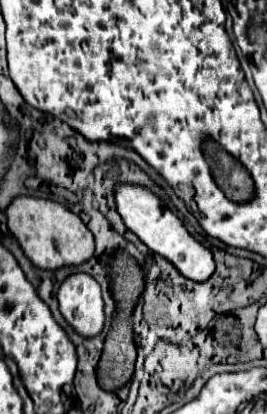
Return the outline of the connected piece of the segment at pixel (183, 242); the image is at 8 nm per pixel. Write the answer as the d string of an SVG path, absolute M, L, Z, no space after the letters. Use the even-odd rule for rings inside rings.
M119 184L115 190L115 200L117 200L117 210L125 222L125 226L155 254L163 256L169 260L181 276L195 280L195 282L205 282L213 272L215 272L215 262L211 252L201 246L181 224L181 220L171 212L163 210L163 206L157 202L157 198L147 190L147 188L137 188L131 184Z

